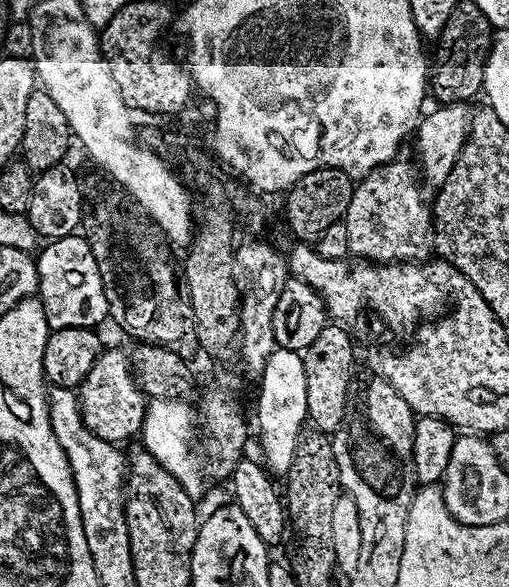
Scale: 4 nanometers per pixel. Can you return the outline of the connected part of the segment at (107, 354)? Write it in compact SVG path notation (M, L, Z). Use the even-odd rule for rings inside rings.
M104 347L97 362L93 362L93 370L89 370L89 374L85 374L80 382L77 395L83 421L89 430L93 430L93 434L97 434L97 438L105 438L105 442L119 446L122 440L130 436L138 437L142 433L149 400L135 381L135 373L131 371L131 361L126 351Z

